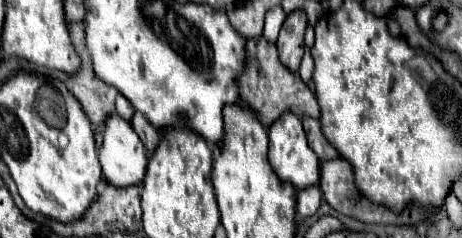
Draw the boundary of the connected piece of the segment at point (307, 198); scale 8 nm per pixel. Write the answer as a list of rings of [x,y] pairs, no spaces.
[[[317,186],[299,190],[297,192],[297,218],[313,216],[319,210],[321,198],[323,198],[323,194],[321,194],[321,190]]]

